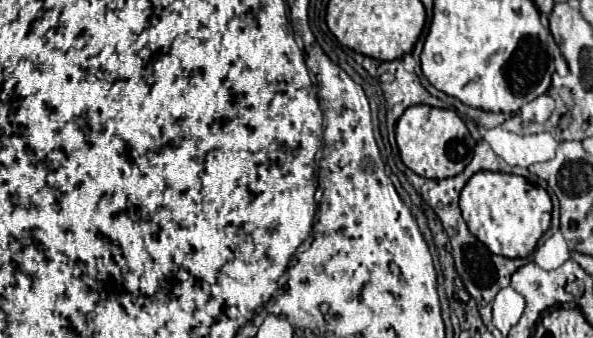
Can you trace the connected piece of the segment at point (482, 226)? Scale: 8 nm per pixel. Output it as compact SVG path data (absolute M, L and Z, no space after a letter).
M481 170L461 190L461 212L469 230L493 252L507 258L525 258L551 222L551 198L545 188L527 182L523 176Z

